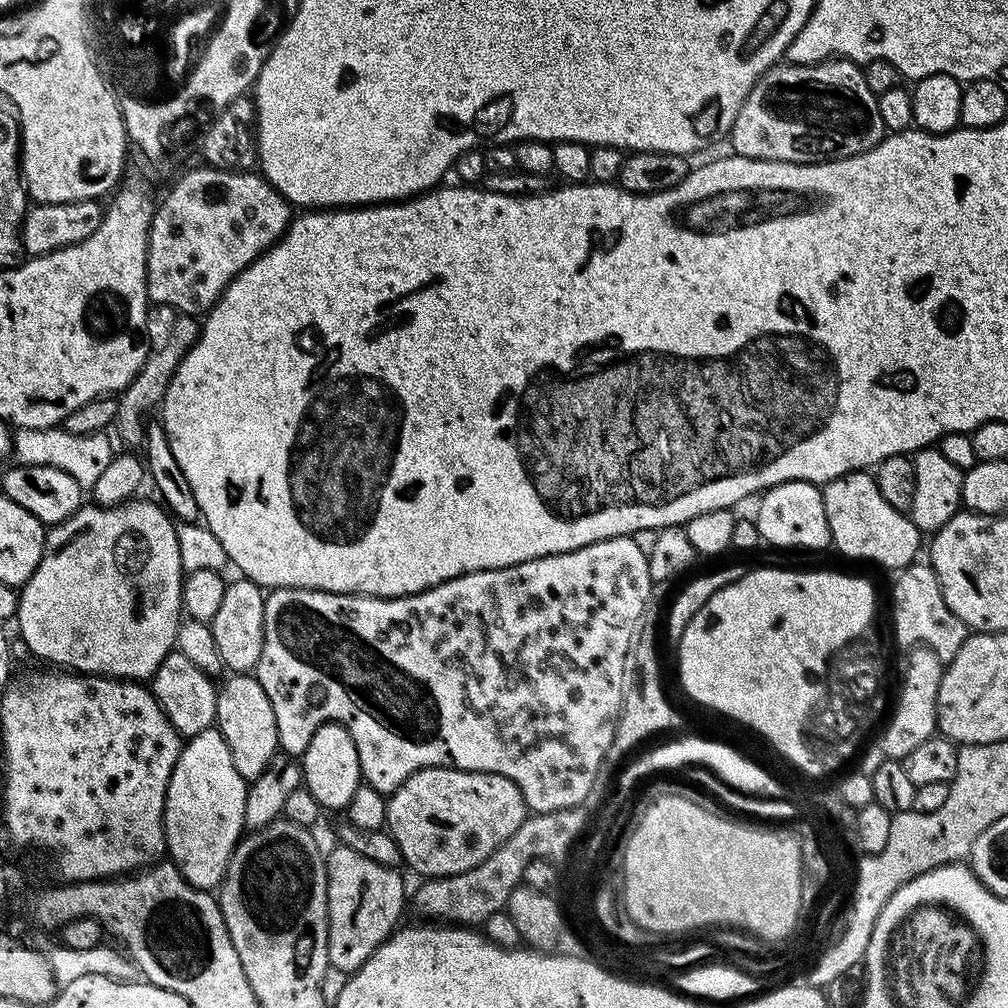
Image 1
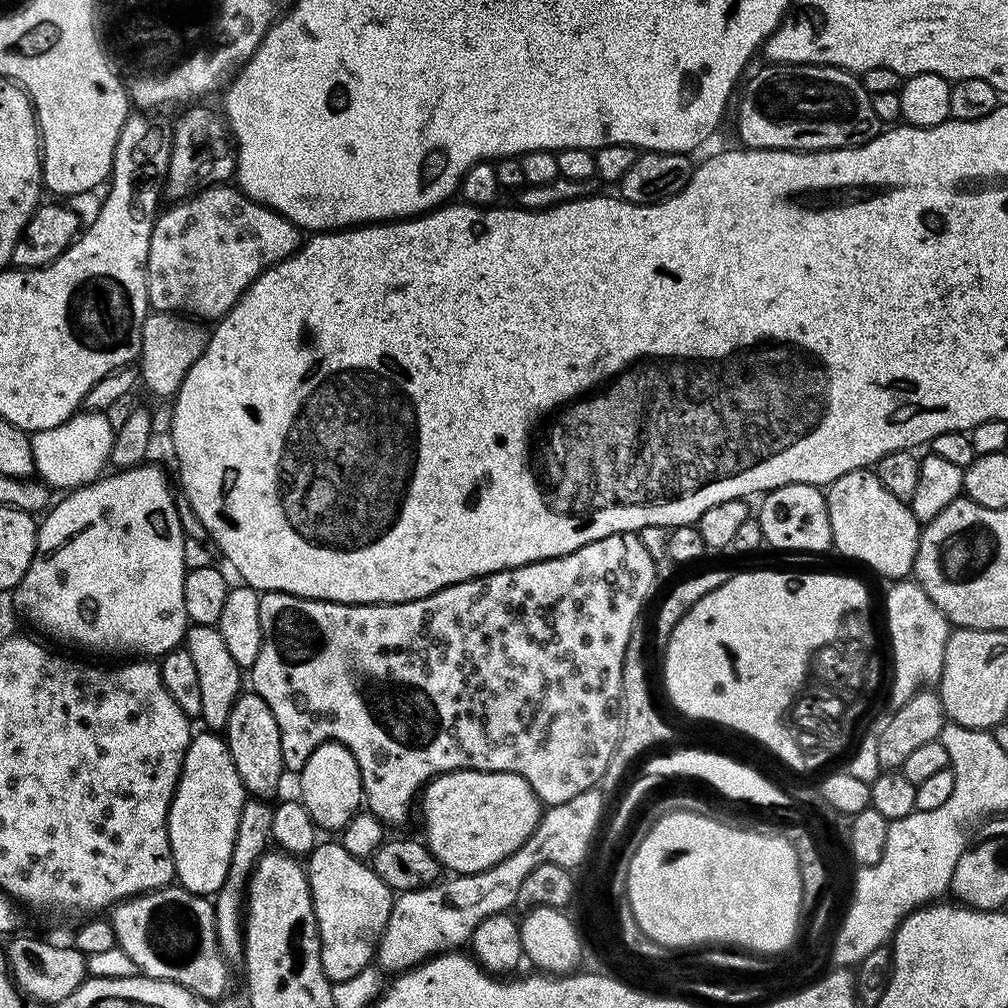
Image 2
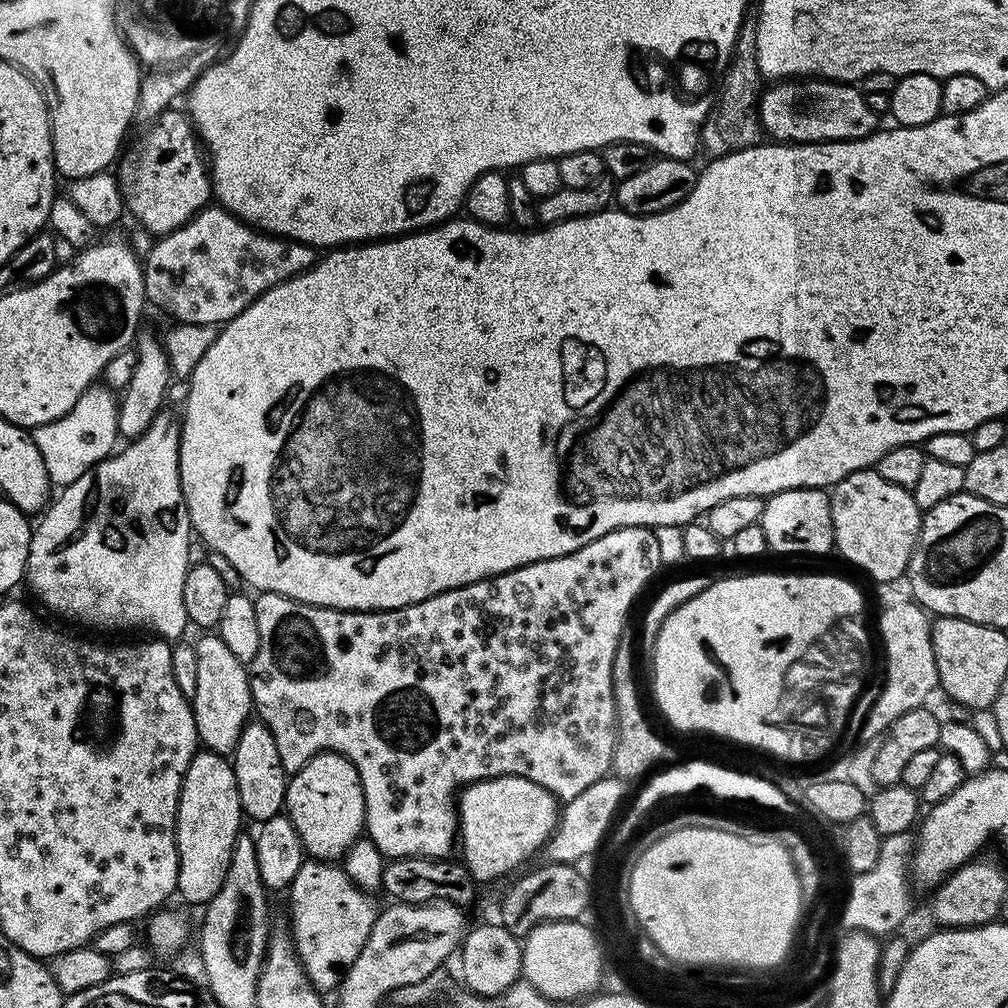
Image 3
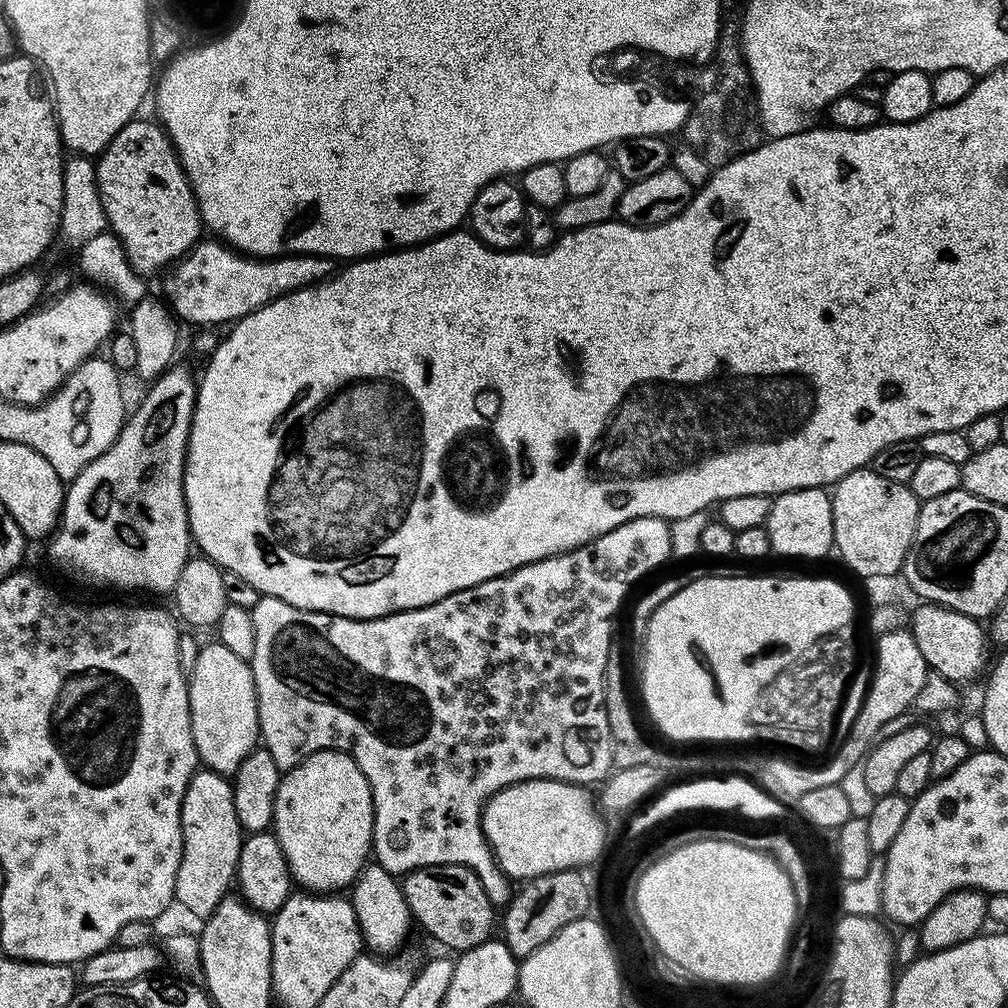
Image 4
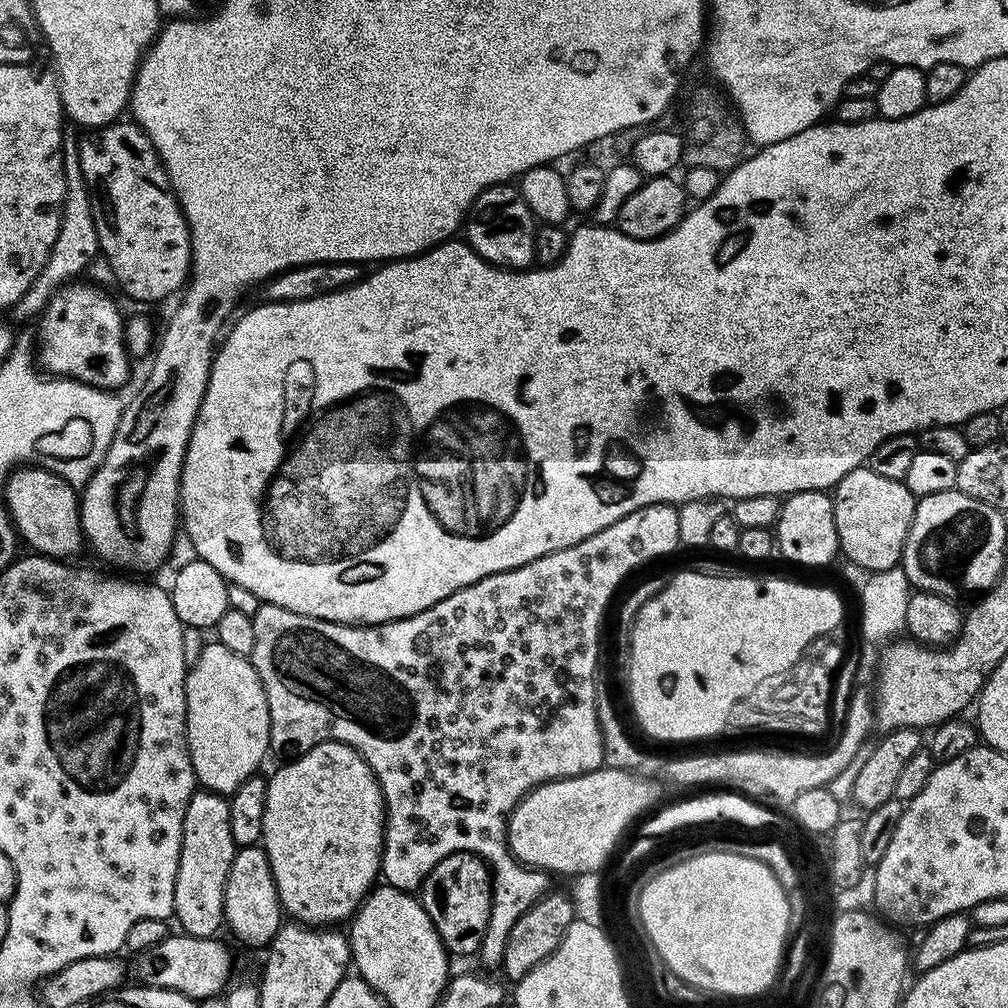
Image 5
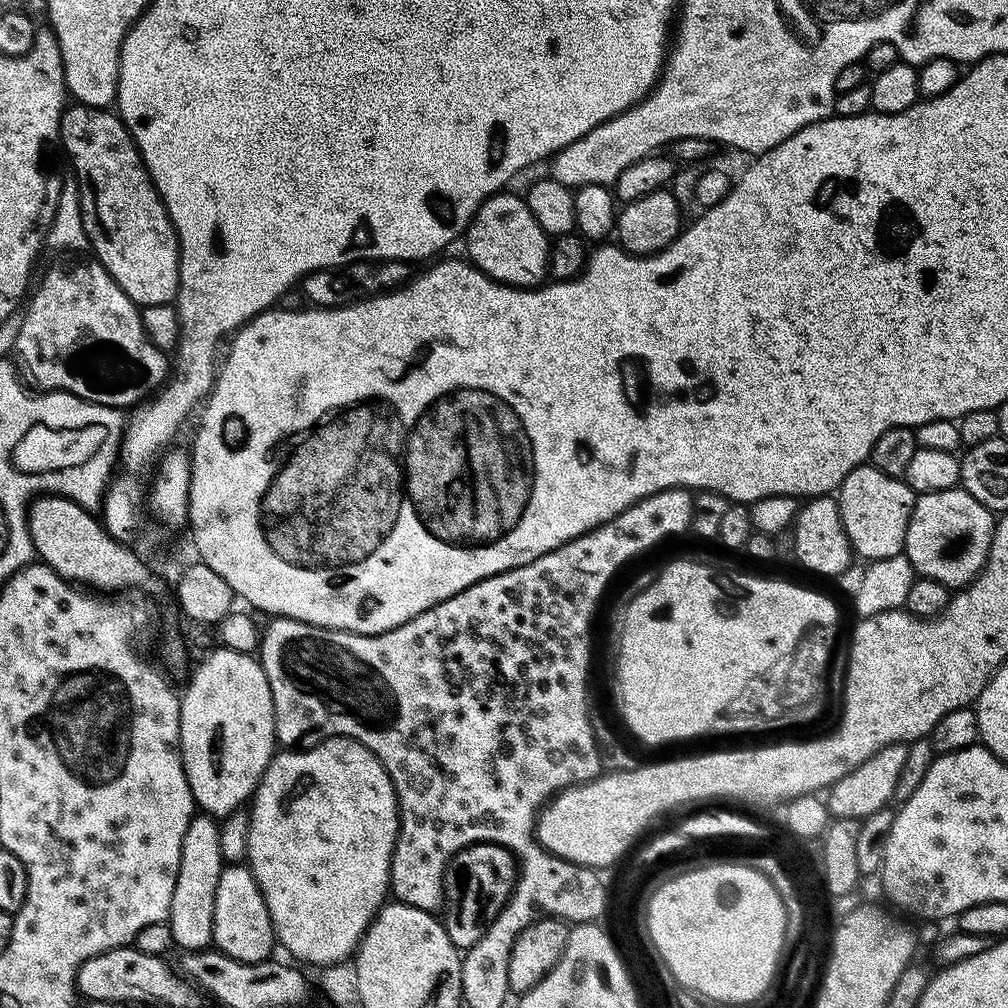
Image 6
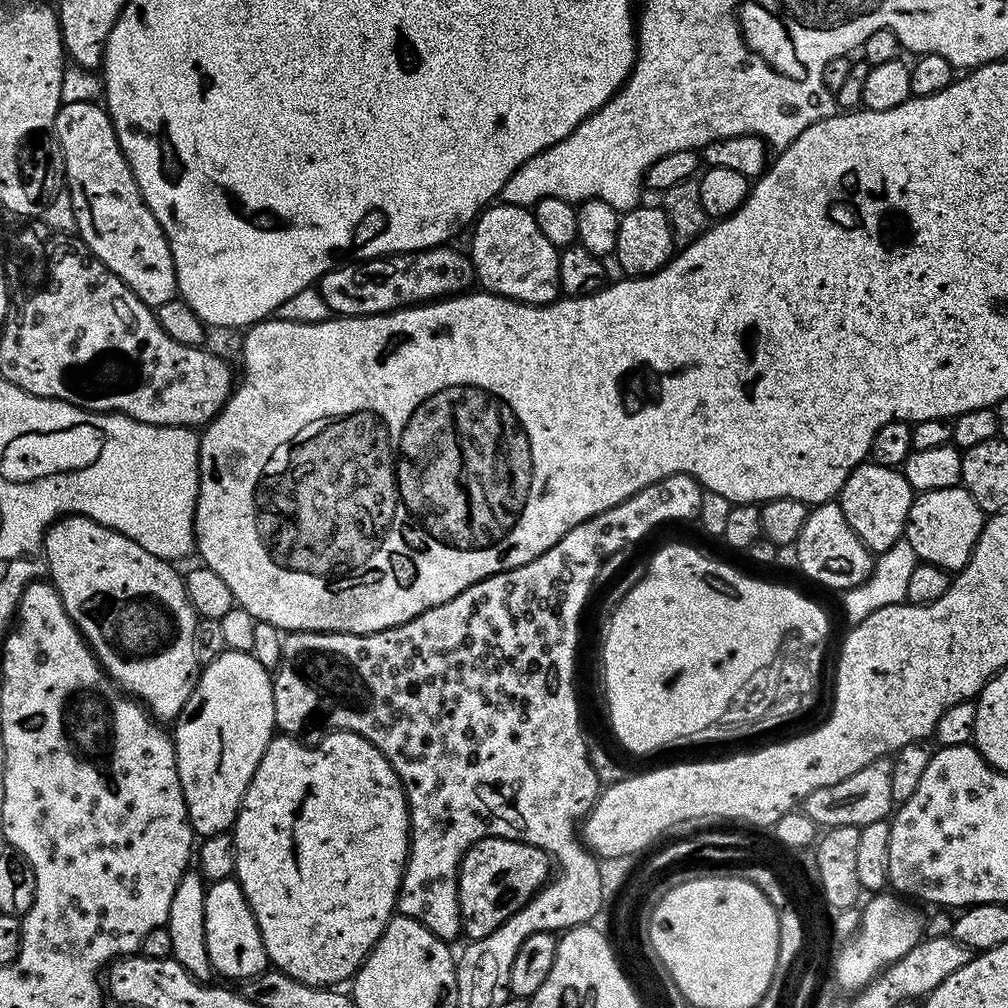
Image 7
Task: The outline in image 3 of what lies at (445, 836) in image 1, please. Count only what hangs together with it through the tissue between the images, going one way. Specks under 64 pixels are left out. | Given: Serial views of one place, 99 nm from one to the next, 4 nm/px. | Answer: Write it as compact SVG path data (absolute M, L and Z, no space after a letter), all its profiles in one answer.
M499 776L493 780L479 780L476 784L469 784L458 796L458 848L459 851L460 848L464 851L462 863L467 868L469 874L471 874L472 879L477 882L483 882L483 880L496 880L499 876L506 875L507 872L513 871L512 873L515 873L517 871L515 868L519 864L526 863L535 852L539 853L544 845L548 843L548 839L552 837L552 831L556 829L556 822L560 819L561 809L561 805L551 792L521 776Z

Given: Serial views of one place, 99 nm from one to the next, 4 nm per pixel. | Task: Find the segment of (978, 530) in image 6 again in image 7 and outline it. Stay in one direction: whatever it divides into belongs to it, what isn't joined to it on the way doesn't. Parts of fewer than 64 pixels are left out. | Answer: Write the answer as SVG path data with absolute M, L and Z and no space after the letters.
M963 486L921 492L910 506L903 539L914 546L917 561L945 568L955 574L966 566L984 529L986 514Z

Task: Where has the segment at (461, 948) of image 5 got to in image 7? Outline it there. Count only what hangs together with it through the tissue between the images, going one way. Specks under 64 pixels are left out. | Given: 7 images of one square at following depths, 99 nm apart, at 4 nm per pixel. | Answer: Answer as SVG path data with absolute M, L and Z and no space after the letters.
M487 836L474 842L460 859L457 878L457 898L460 907L460 926L469 941L486 938L498 926L514 915L535 892L550 879L554 868L547 852L538 846L505 836Z

